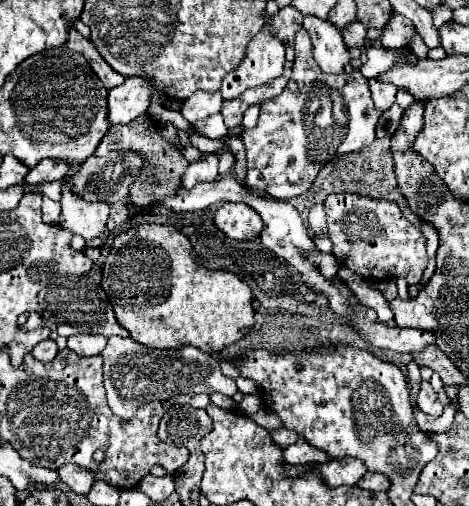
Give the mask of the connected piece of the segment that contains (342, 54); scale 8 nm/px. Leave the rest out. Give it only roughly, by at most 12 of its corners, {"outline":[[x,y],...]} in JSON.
{"outline":[[304,17],[314,59],[326,73],[342,73],[350,53],[330,21]]}

